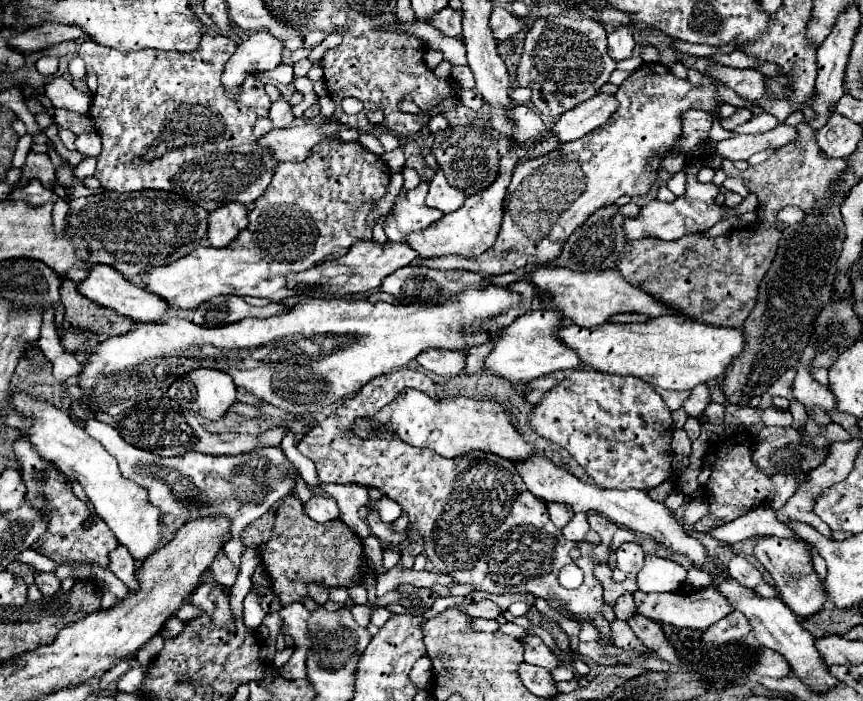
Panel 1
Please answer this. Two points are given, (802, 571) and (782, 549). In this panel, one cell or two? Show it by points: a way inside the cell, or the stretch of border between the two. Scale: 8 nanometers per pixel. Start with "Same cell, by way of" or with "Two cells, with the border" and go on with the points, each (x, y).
Same cell, by way of (793, 560)

